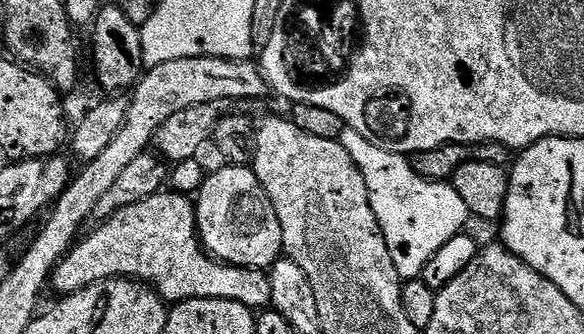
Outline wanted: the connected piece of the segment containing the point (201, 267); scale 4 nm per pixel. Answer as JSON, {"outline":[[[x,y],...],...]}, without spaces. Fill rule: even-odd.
{"outline":[[[164,190],[153,198],[145,198],[145,202],[137,202],[133,206],[125,206],[125,210],[117,210],[112,216],[94,226],[96,228],[91,233],[88,231],[51,273],[50,287],[55,287],[59,294],[80,292],[81,289],[96,284],[98,280],[122,278],[137,280],[140,284],[154,288],[171,306],[179,304],[182,300],[201,298],[241,302],[241,306],[252,310],[266,309],[271,303],[271,278],[266,271],[225,264],[208,254],[207,249],[199,243],[195,205],[190,195]]]}

